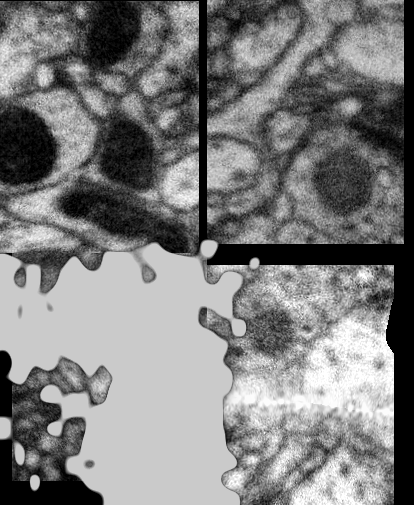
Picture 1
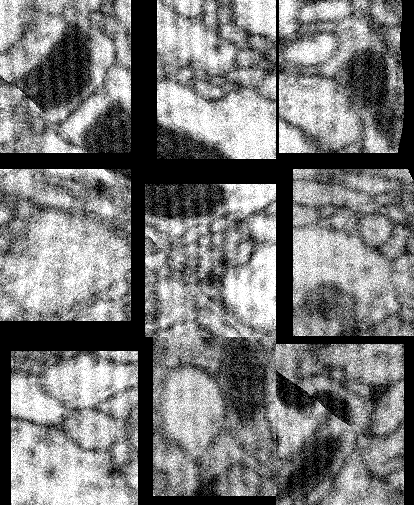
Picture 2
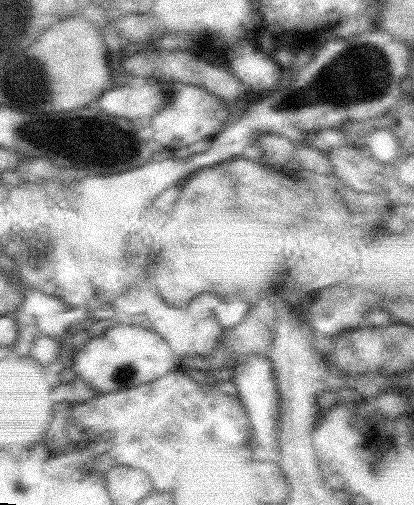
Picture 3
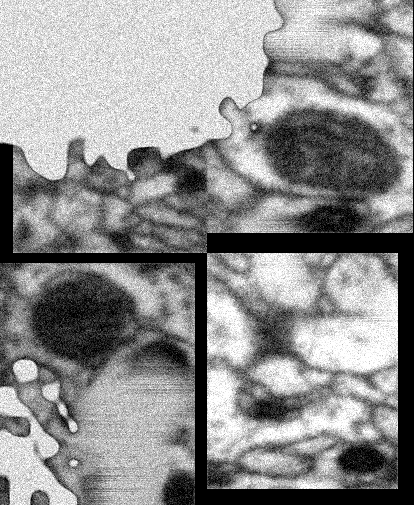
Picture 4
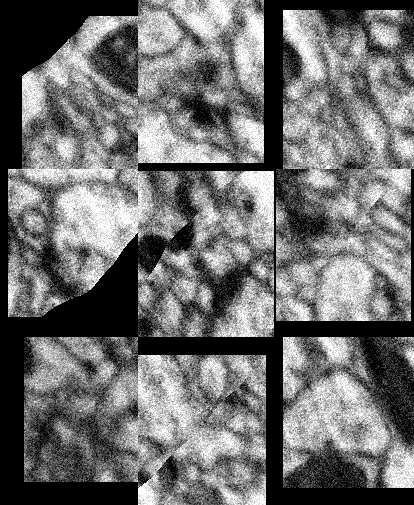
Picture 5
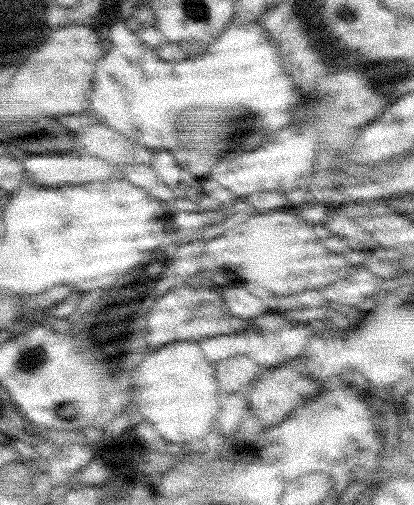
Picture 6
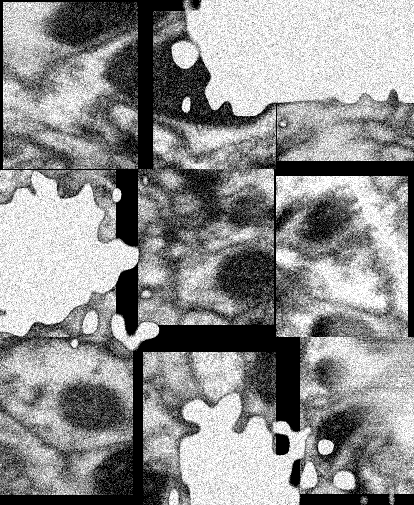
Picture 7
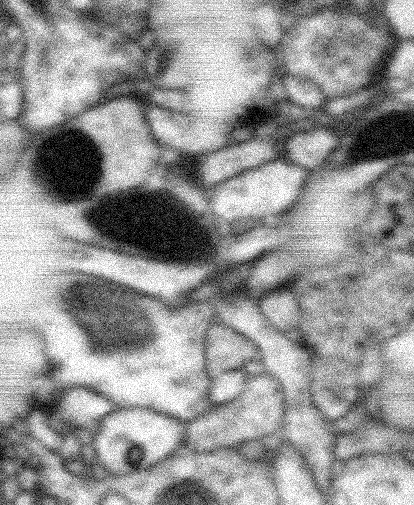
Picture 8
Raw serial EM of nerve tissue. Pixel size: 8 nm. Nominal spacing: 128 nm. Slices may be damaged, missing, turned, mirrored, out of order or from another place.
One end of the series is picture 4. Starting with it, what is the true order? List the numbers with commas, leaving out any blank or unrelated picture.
4, 7, 2, 6, 5, 3, 8, 1

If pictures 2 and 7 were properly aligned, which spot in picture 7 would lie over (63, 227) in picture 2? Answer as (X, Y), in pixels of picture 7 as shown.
(98, 182)

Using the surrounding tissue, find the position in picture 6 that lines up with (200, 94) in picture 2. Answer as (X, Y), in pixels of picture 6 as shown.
(183, 58)

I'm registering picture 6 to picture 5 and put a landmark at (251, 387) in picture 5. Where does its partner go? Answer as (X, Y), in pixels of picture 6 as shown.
(210, 290)

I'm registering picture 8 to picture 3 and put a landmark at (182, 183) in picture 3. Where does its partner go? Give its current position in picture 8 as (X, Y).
(247, 261)

